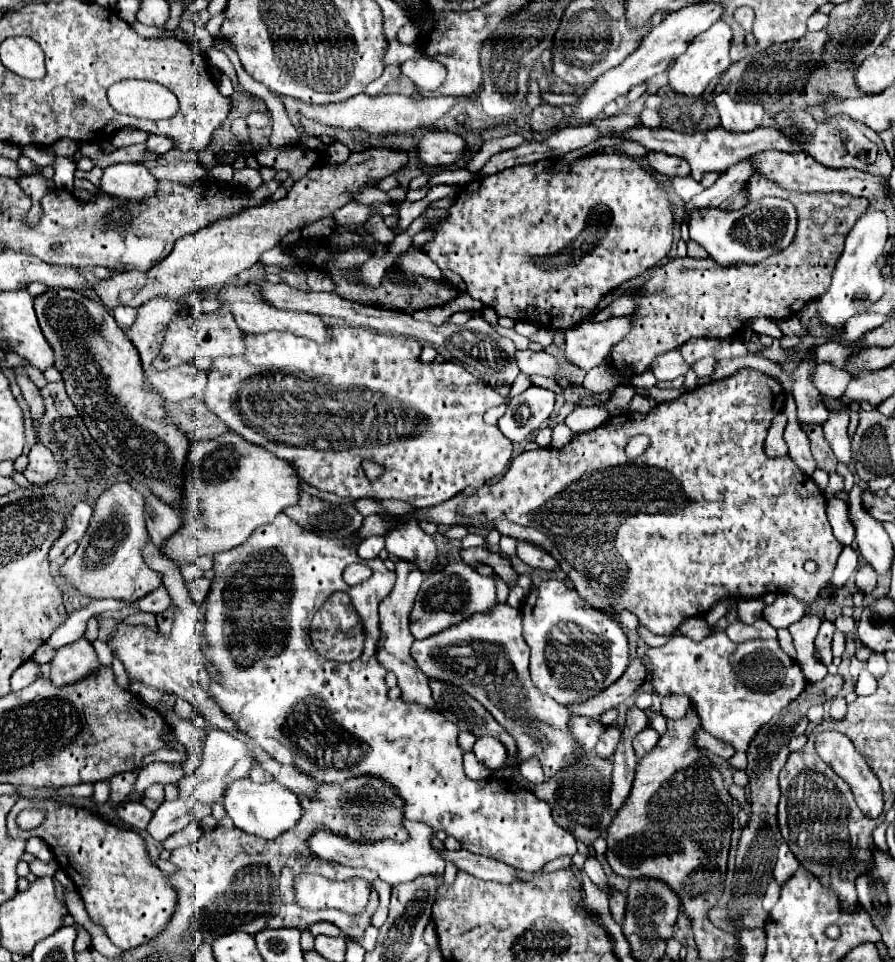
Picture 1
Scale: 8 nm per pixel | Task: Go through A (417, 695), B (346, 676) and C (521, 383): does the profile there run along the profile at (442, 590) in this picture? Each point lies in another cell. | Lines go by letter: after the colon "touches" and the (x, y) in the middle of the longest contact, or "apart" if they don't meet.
A: touches (412, 608)
B: apart
C: apart

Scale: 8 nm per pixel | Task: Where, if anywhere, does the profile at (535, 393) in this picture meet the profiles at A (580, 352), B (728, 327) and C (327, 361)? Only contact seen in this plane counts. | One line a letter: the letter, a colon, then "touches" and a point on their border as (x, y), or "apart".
A: apart
B: apart
C: touches (504, 434)

